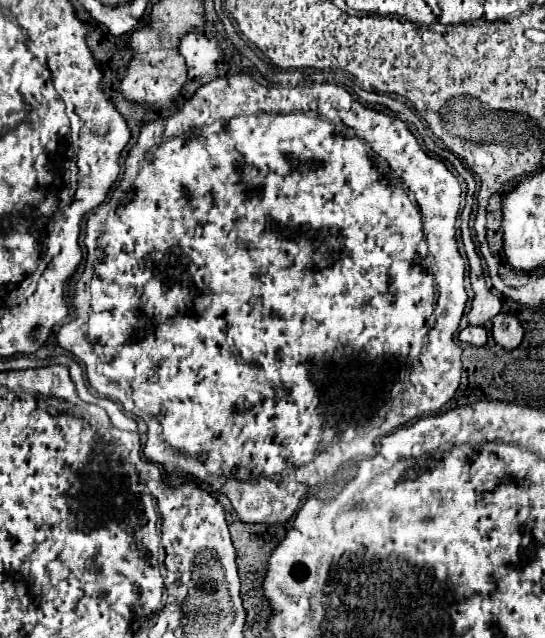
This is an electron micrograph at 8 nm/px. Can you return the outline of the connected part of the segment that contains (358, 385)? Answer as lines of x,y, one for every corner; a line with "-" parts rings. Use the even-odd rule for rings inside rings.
242,73
202,85
182,111
144,125
132,153
127,157
132,173
134,167
136,171
140,167
140,173
134,177
136,185
132,181
132,189
128,189
128,193
110,197
108,203
102,203
88,215
84,231
86,267
76,283
74,313
56,337
62,349
70,351
84,363
88,381
100,397
114,399
125,411
139,416
147,425
158,425
162,429
158,440
146,441
143,454
150,461
164,465
170,477
190,477
210,485
214,491
220,491
232,501
234,511
244,523
280,525
298,511
302,499
312,487
316,493
324,487
332,489
352,463
376,455
376,441
380,441
380,437
410,423
412,419
436,413
454,397
462,375
462,343
454,339
454,333
458,331
460,317
468,301
464,289
464,261
456,247
460,183
456,175
448,171
444,161
422,151
402,119
360,105
344,87
338,85
320,83
314,87
264,87
250,75
-
260,183
270,185
274,191
268,193

